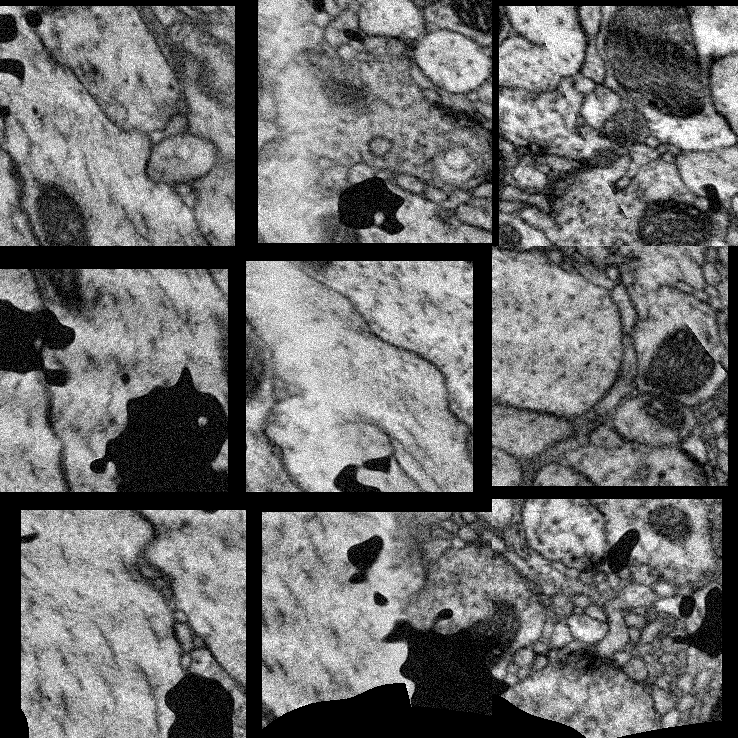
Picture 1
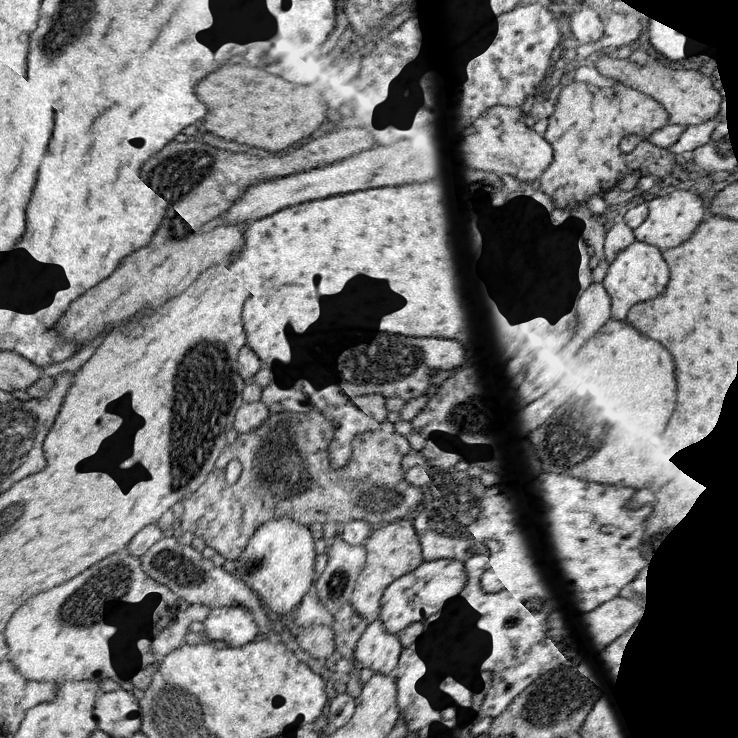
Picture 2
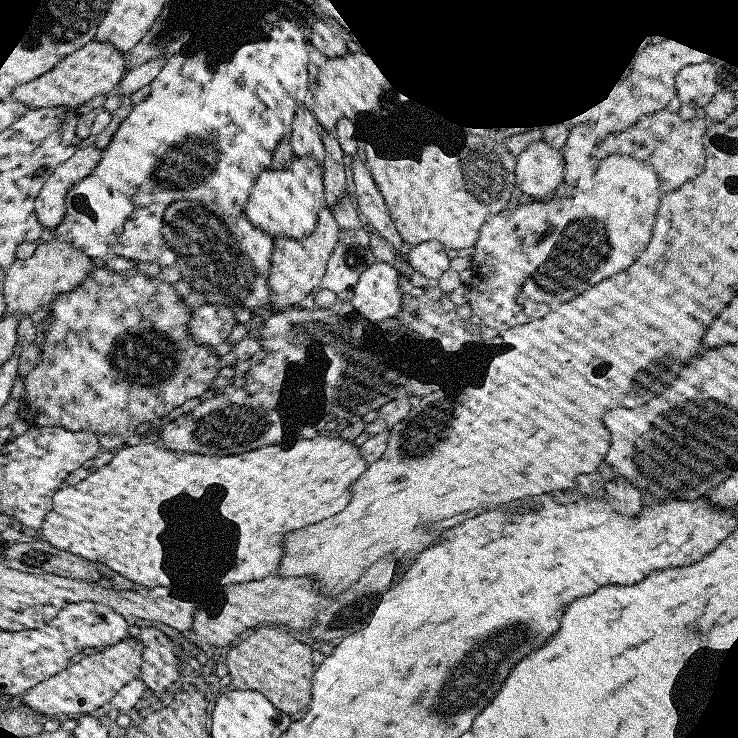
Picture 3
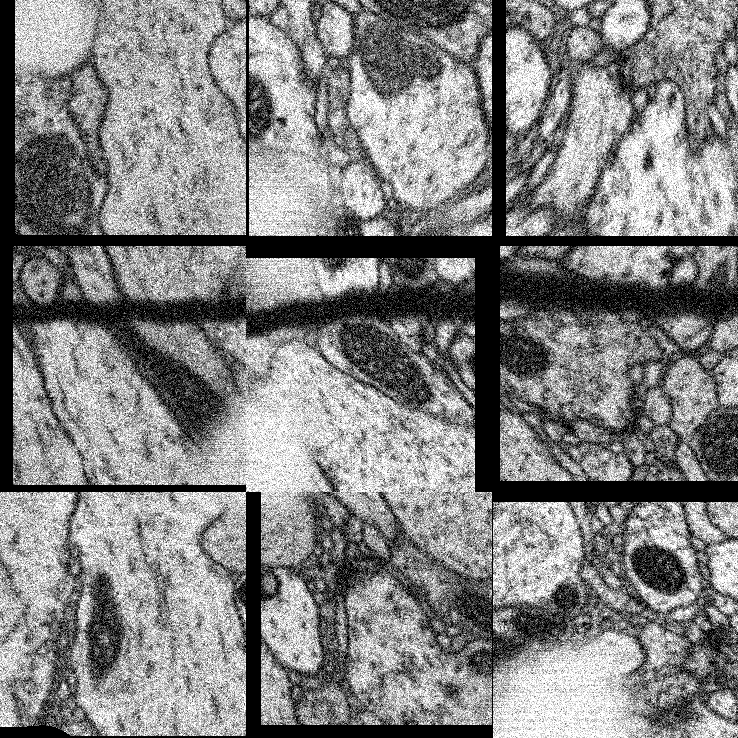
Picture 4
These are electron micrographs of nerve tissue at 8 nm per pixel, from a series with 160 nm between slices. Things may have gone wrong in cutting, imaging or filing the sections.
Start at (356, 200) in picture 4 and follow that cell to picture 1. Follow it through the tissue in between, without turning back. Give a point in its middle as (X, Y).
(389, 14)

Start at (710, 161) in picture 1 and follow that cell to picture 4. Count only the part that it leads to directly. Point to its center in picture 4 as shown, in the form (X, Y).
(692, 389)

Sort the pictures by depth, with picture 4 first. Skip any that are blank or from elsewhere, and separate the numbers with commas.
4, 2, 3, 1

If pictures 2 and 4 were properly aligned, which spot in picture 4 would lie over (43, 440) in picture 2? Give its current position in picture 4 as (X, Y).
(108, 222)

